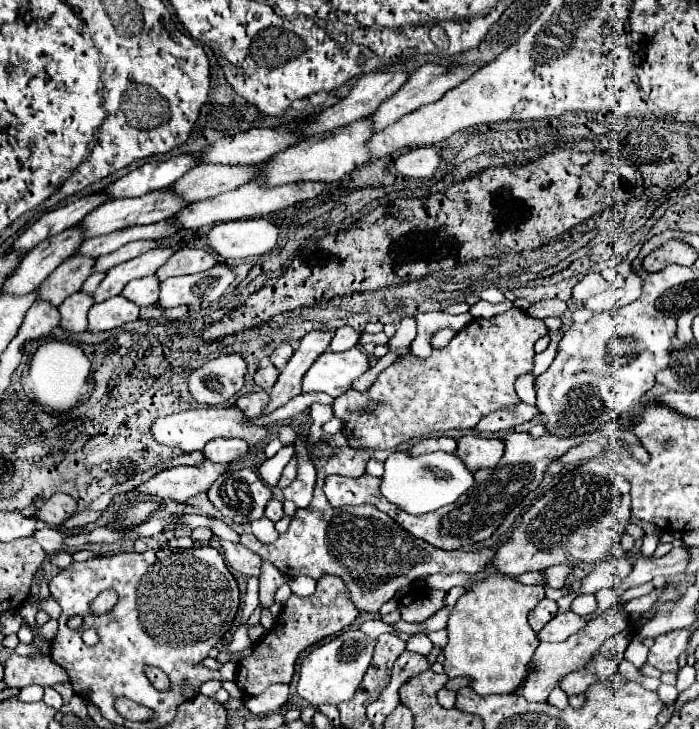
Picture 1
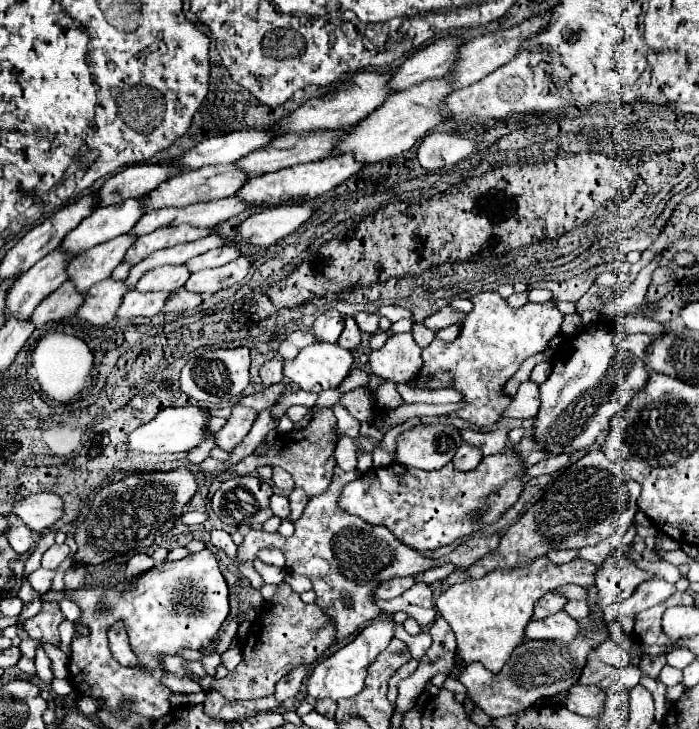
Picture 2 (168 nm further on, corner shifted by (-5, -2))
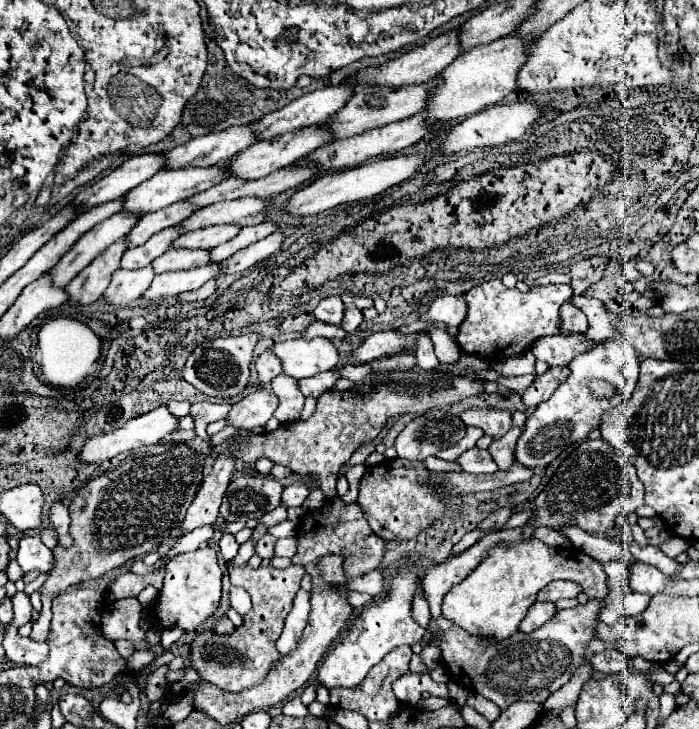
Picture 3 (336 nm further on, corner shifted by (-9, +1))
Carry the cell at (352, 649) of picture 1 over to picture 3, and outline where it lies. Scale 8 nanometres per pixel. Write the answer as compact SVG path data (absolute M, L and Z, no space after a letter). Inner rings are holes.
M404 567L400 569L396 577L392 577L388 597L374 601L370 607L366 607L360 613L360 617L352 621L348 635L322 661L316 675L316 681L320 683L320 687L326 687L326 689L356 687L388 651L392 651L398 645L414 645L416 641L422 639L426 629L422 629L410 615L410 603L412 603L412 595L416 587L418 587L416 571L412 567Z

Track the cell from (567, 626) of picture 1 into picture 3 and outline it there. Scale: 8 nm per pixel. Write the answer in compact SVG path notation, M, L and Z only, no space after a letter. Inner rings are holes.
M534 603L530 609L528 609L528 615L524 617L524 621L520 623L520 631L522 633L530 633L538 627L542 627L546 621L550 621L554 615L556 615L556 605L554 603Z

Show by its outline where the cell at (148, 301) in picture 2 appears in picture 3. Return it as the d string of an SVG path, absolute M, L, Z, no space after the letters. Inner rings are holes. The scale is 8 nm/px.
M208 263L198 269L190 271L172 271L156 275L152 285L146 289L142 299L146 301L160 301L164 297L174 297L184 291L194 291L200 285L204 285L208 279L218 275L218 263Z

